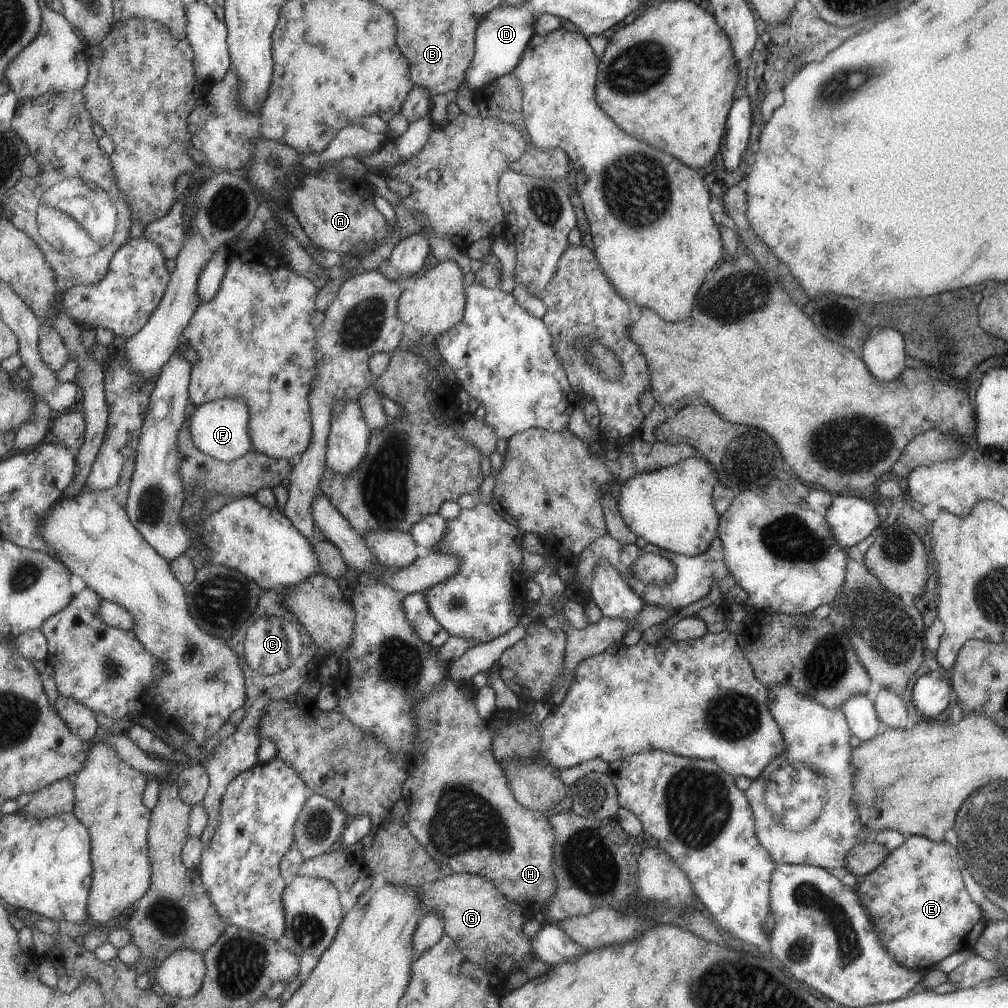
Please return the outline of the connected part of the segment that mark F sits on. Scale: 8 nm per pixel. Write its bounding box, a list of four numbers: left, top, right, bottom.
[190,396,254,463]

